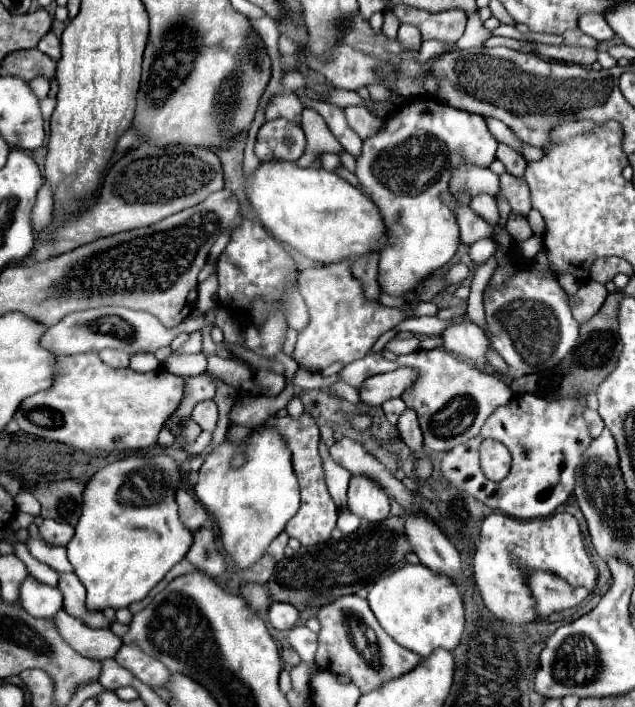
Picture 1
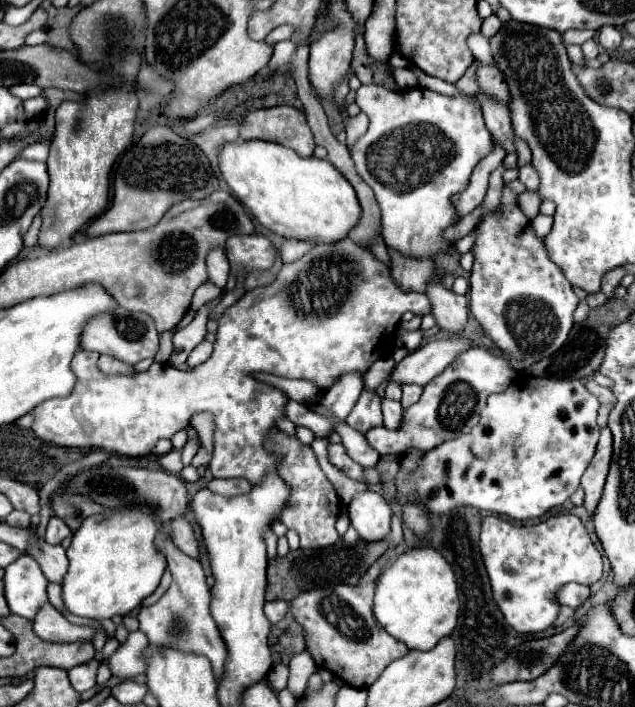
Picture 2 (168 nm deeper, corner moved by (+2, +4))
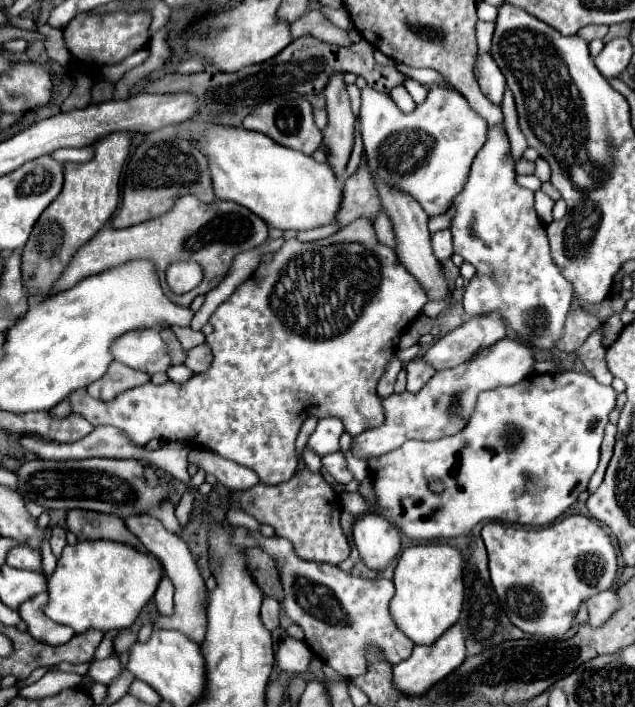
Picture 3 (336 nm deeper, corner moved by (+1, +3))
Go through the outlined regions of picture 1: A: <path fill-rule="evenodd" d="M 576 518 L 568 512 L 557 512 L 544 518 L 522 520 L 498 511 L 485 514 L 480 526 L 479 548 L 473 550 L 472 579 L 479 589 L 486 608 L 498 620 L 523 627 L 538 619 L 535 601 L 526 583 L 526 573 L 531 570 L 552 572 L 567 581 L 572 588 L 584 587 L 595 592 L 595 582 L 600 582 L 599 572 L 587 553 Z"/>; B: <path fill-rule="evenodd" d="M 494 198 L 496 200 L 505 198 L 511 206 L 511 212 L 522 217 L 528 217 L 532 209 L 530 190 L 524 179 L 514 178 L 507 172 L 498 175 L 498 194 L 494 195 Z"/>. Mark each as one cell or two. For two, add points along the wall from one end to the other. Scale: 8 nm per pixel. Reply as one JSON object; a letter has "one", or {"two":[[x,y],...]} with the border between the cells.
{"A":"one","B":"one"}

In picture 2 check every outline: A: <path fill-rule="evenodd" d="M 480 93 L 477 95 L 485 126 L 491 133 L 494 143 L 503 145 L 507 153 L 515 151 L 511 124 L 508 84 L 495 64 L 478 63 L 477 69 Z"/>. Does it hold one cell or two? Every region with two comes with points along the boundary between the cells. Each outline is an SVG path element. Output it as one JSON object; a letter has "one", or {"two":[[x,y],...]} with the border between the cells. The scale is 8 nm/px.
{"A":{"two":[[480,93],[487,93],[491,97],[507,103]]}}

